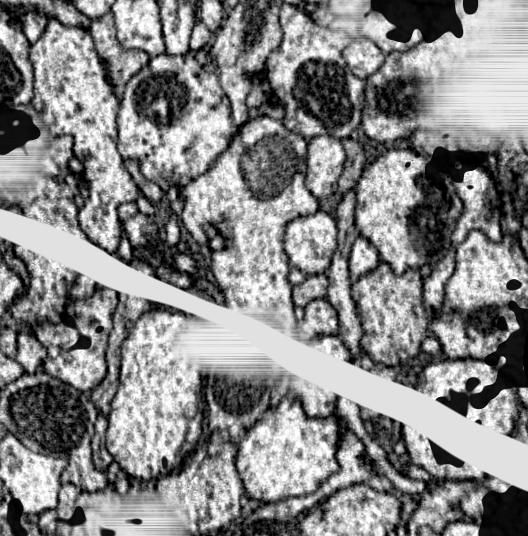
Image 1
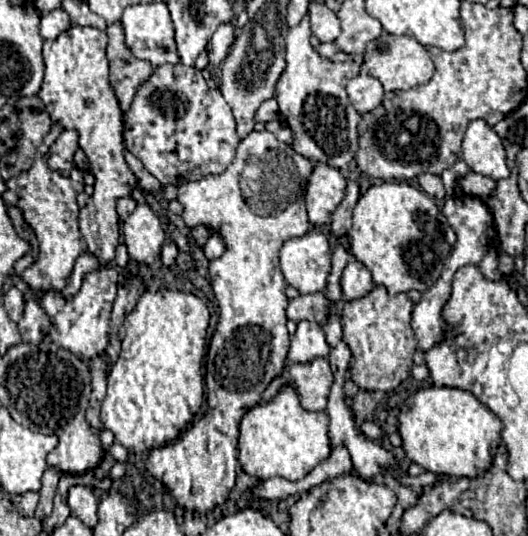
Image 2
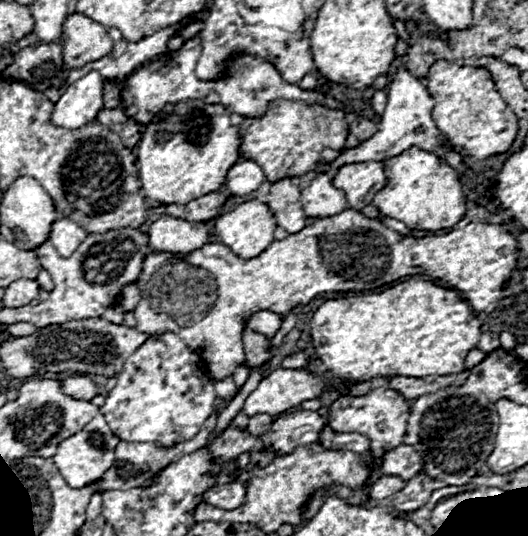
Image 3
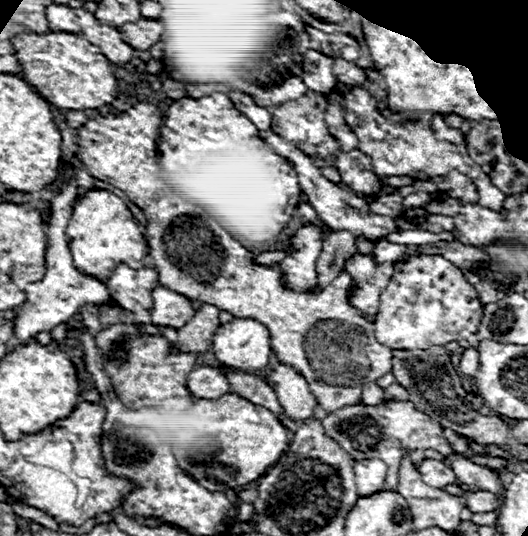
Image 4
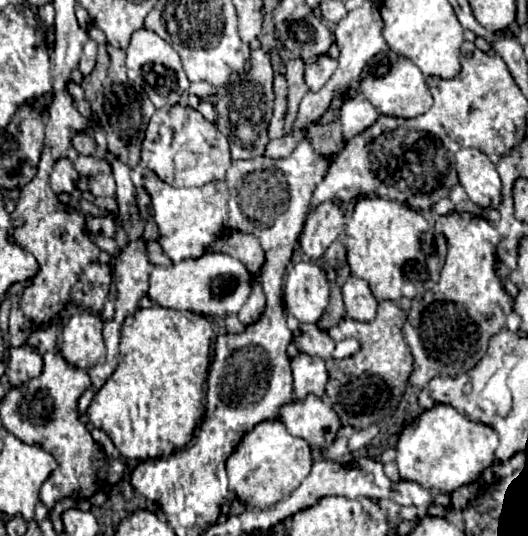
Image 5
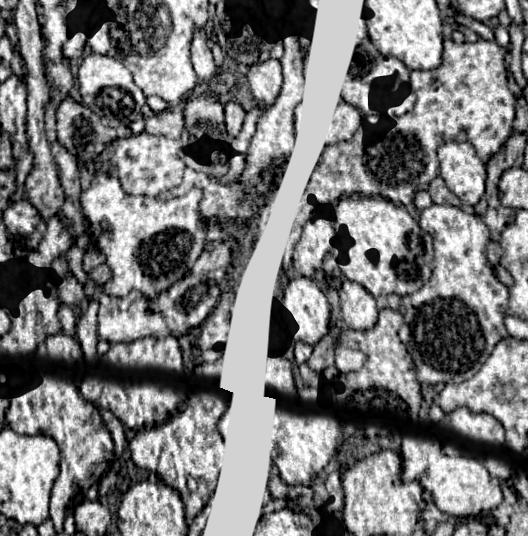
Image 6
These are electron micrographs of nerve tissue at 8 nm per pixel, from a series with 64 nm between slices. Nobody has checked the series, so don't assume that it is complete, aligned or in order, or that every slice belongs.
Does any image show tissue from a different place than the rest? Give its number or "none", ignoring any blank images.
none

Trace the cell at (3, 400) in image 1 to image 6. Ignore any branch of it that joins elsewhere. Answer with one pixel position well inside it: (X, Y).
(86, 452)

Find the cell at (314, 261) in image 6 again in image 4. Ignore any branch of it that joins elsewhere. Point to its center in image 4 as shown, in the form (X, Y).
(291, 388)

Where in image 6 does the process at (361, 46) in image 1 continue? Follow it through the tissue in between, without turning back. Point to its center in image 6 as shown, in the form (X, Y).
(338, 126)

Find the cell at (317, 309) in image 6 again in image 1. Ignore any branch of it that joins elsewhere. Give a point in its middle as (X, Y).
(310, 240)

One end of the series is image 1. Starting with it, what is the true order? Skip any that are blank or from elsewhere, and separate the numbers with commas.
1, 2, 3, 4, 5, 6

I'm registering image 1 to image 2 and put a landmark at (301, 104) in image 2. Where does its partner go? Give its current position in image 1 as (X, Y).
(298, 79)

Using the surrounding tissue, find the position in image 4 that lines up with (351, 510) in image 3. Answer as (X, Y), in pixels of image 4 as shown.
(392, 83)

